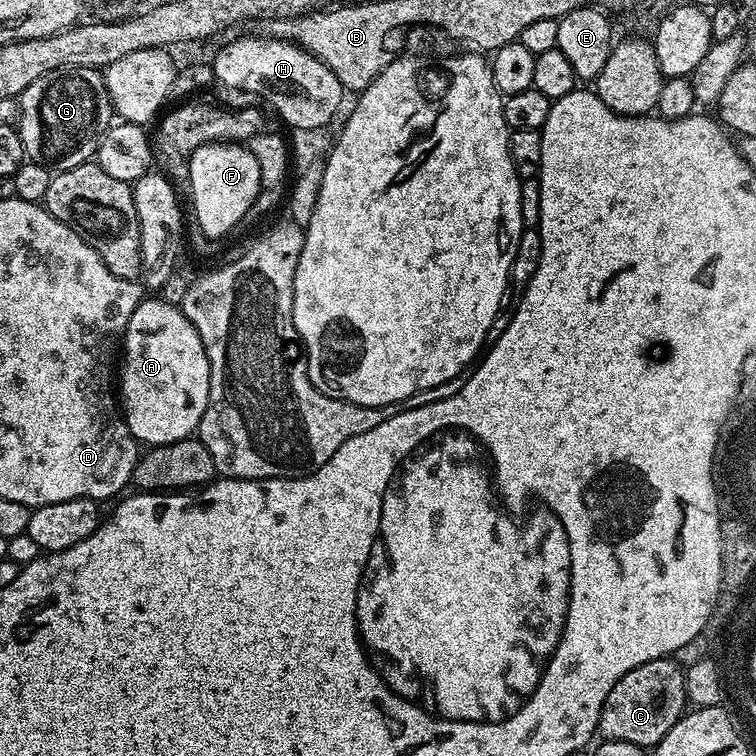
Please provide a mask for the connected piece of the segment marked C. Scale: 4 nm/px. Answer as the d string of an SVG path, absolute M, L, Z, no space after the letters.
M665 658L646 662L618 678L600 708L598 732L604 740L621 740L651 749L678 723L686 712L686 697L684 672L674 661Z

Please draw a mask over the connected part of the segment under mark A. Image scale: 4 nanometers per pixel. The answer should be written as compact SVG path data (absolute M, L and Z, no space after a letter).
M156 298L156 300L141 299L140 305L134 310L134 314L130 314L130 322L124 329L122 337L122 356L124 352L124 373L118 376L118 396L122 401L122 420L128 425L128 432L133 438L144 446L155 446L157 444L169 444L170 442L178 442L179 440L189 439L199 429L200 419L208 405L210 398L210 362L208 355L204 349L202 338L198 334L198 330L191 322L184 317L183 311L175 304L167 304L164 299Z

